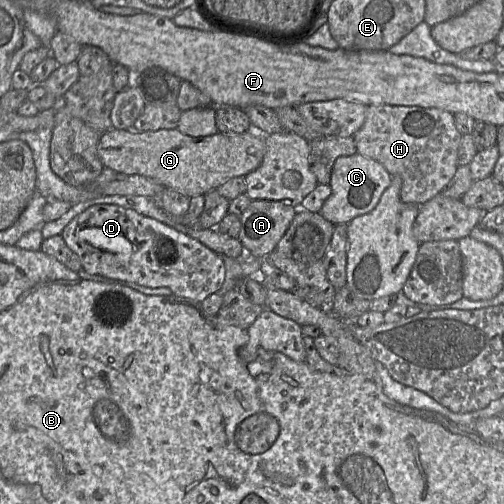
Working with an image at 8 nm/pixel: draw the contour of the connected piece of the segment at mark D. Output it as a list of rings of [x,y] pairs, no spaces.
[[[93,205],[74,217],[60,235],[78,255],[82,270],[90,275],[123,279],[150,288],[167,287],[175,296],[199,302],[219,292],[225,280],[221,255],[184,232],[133,209]]]

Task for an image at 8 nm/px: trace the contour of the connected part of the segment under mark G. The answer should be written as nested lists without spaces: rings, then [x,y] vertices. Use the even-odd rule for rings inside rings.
[[[111,129],[101,134],[97,152],[104,167],[120,174],[143,175],[188,197],[205,195],[226,180],[257,169],[266,151],[265,137],[250,132],[191,137],[176,129]]]

